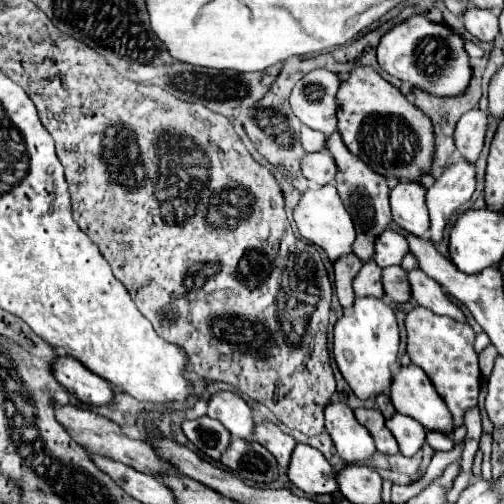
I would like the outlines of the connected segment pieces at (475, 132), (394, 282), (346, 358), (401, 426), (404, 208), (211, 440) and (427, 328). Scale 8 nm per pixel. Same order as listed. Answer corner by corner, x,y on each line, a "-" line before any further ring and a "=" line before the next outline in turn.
471,110
467,114
461,116
461,120
457,122
455,128
455,146
461,152
461,156
469,162
477,162
481,150
483,150
483,142
485,142
485,134
487,134
487,114
481,110
=
401,266
383,268
383,290
393,302
409,302
411,290
407,282
407,272
=
357,298
351,312
343,314
333,328
333,356
339,372
359,400
375,398
391,386
391,364
399,352
399,328
395,312
379,298
=
395,414
387,420
387,428
399,442
399,450
403,456
413,456
417,450
421,450
425,442
425,428
413,418
405,414
=
399,182
391,190
393,220
415,236
427,236
429,212
425,206
425,188
419,182
=
201,416
195,420
183,420
181,428
185,436
213,460
219,460
223,450
231,442
231,434
227,432
227,428
223,428
223,424
219,424
217,420
211,420
209,416
=
417,306
405,318
407,326
407,354
415,366
419,366
435,386
437,394
445,400
451,416
453,430
463,424
463,416
469,408
477,406
479,396
479,364
473,350
475,332
463,322
455,322
447,316
437,316
427,308

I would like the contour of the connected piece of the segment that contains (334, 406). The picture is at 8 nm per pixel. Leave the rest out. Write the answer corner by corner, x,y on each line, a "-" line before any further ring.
329,402
325,406
323,414
325,414
325,430
331,434
333,444
335,444
335,450
339,452
339,456
345,462
359,462
359,460
367,460
367,458
373,456
375,444
371,440
371,434
367,432
367,428
363,428
355,420
355,414
353,414
353,410
347,404
343,404
343,402

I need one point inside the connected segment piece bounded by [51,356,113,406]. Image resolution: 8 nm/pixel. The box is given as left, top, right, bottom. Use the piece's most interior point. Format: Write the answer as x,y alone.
89,388

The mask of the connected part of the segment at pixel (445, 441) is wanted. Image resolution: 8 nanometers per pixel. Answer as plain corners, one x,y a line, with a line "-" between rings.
427,432
427,442
433,450
451,450
453,448
451,436
441,434
441,432

